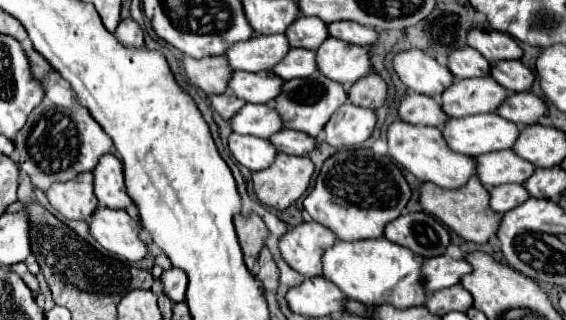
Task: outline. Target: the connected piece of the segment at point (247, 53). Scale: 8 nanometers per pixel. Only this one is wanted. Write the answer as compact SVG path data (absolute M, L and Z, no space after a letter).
M284 34L252 36L250 40L232 44L226 50L226 58L232 70L260 72L272 70L274 64L278 64L278 60L282 60L288 50L290 46Z

